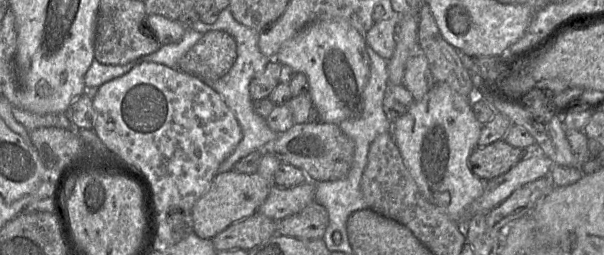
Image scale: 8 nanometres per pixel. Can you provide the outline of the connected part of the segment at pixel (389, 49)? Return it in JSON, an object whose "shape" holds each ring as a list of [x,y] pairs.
{"shape":[[[390,16],[373,24],[365,34],[366,44],[385,60],[389,60],[396,46],[396,32],[400,16]]]}

